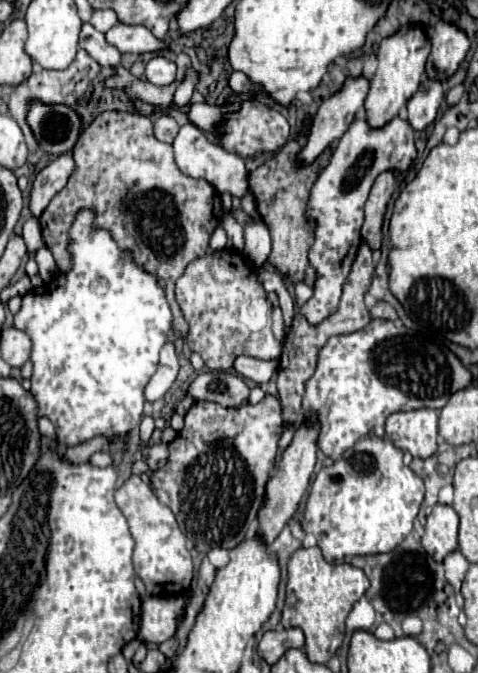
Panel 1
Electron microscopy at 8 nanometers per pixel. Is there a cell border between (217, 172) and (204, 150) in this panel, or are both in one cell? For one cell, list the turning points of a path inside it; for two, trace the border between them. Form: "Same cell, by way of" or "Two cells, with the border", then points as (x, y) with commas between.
Same cell, by way of (215, 173)

